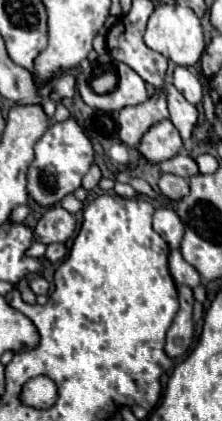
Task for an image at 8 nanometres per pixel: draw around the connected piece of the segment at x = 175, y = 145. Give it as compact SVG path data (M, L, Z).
M168 118L150 126L150 130L142 136L142 140L138 144L140 154L148 162L154 162L154 164L176 156L180 148L182 148L182 138L180 138L176 126Z

